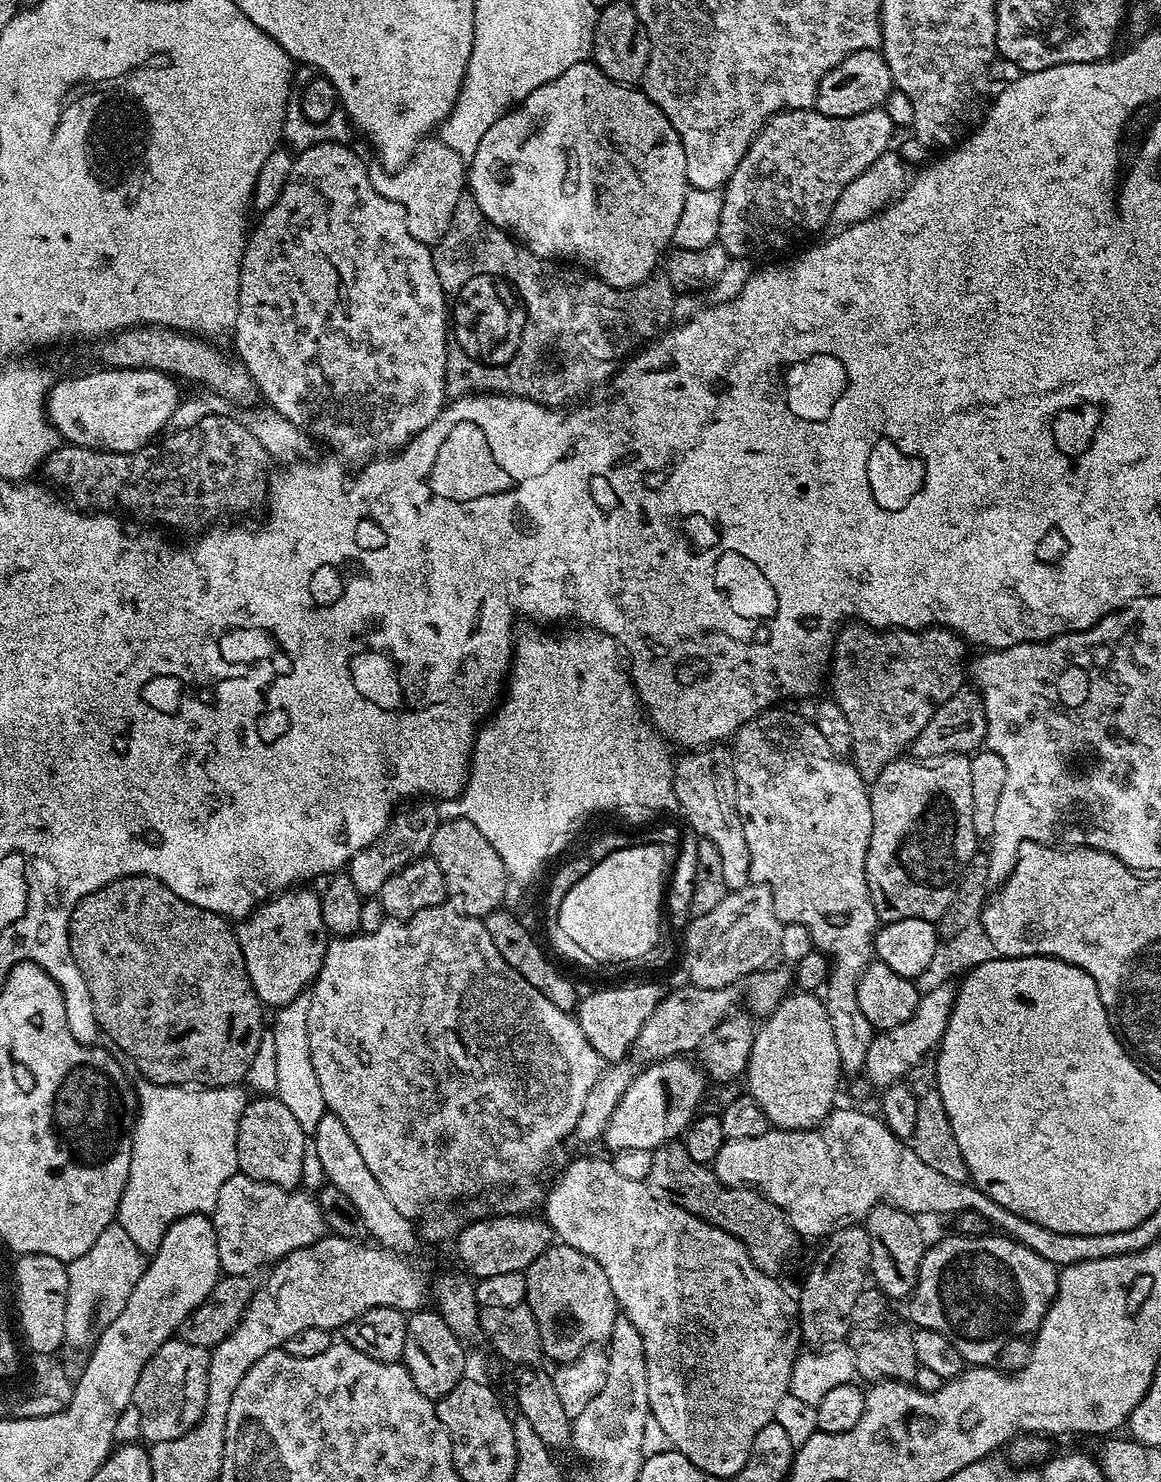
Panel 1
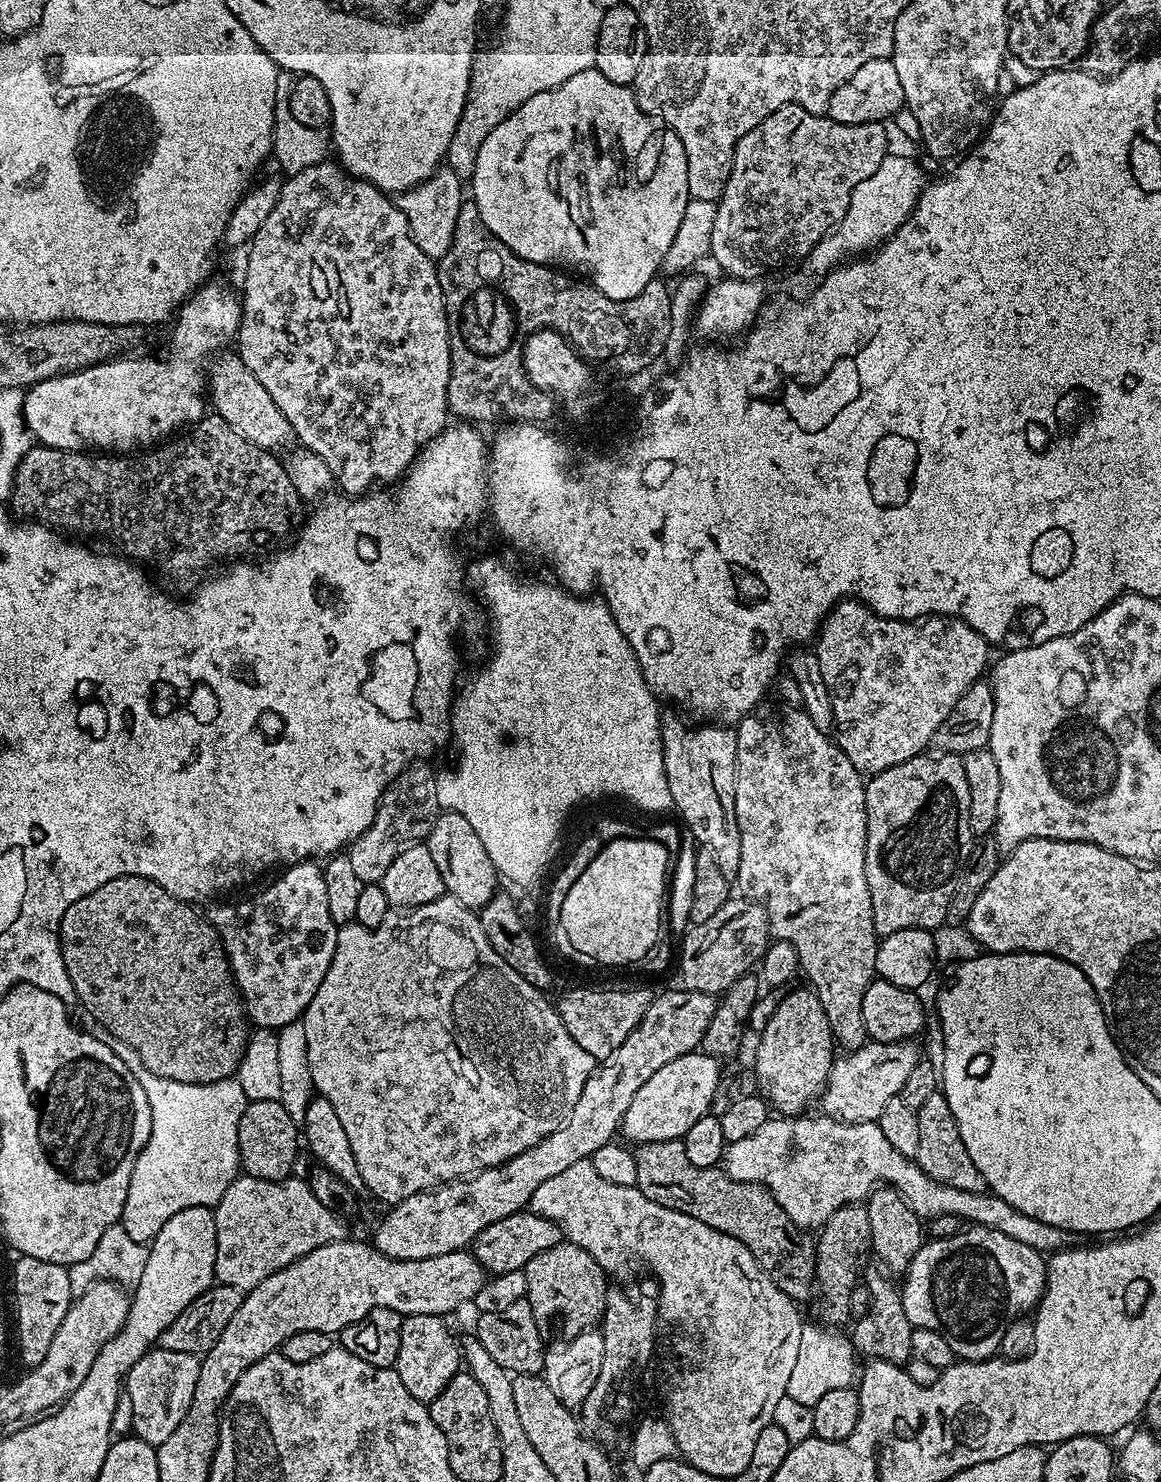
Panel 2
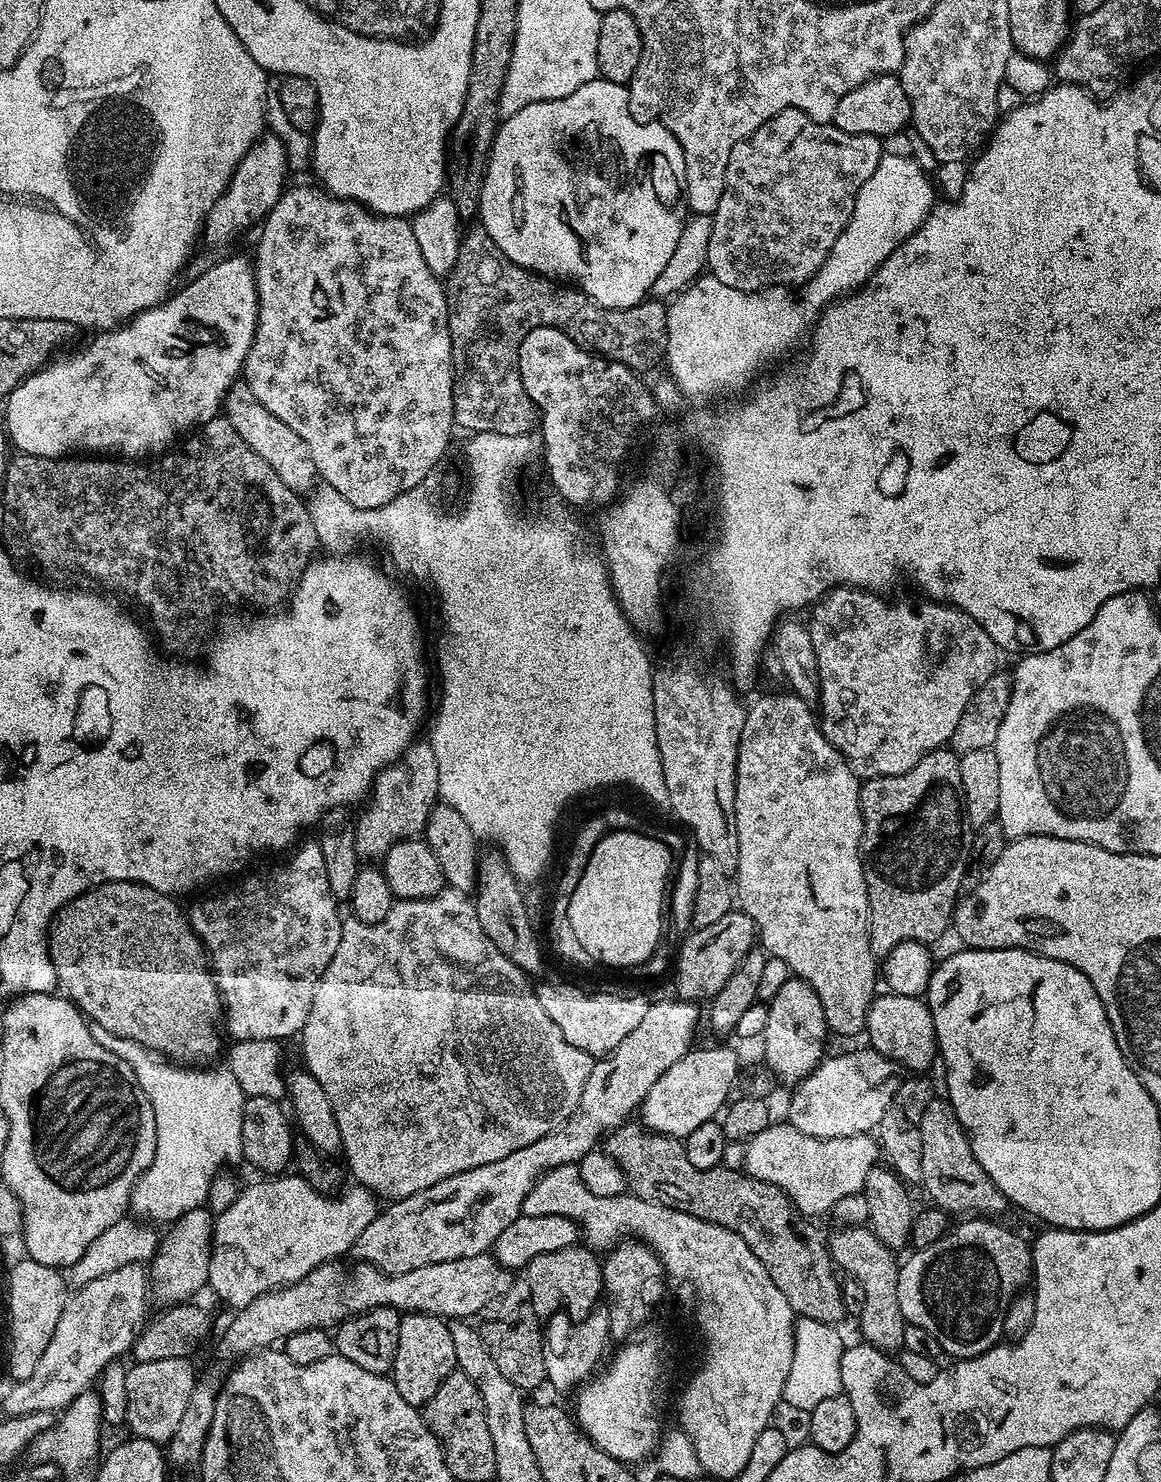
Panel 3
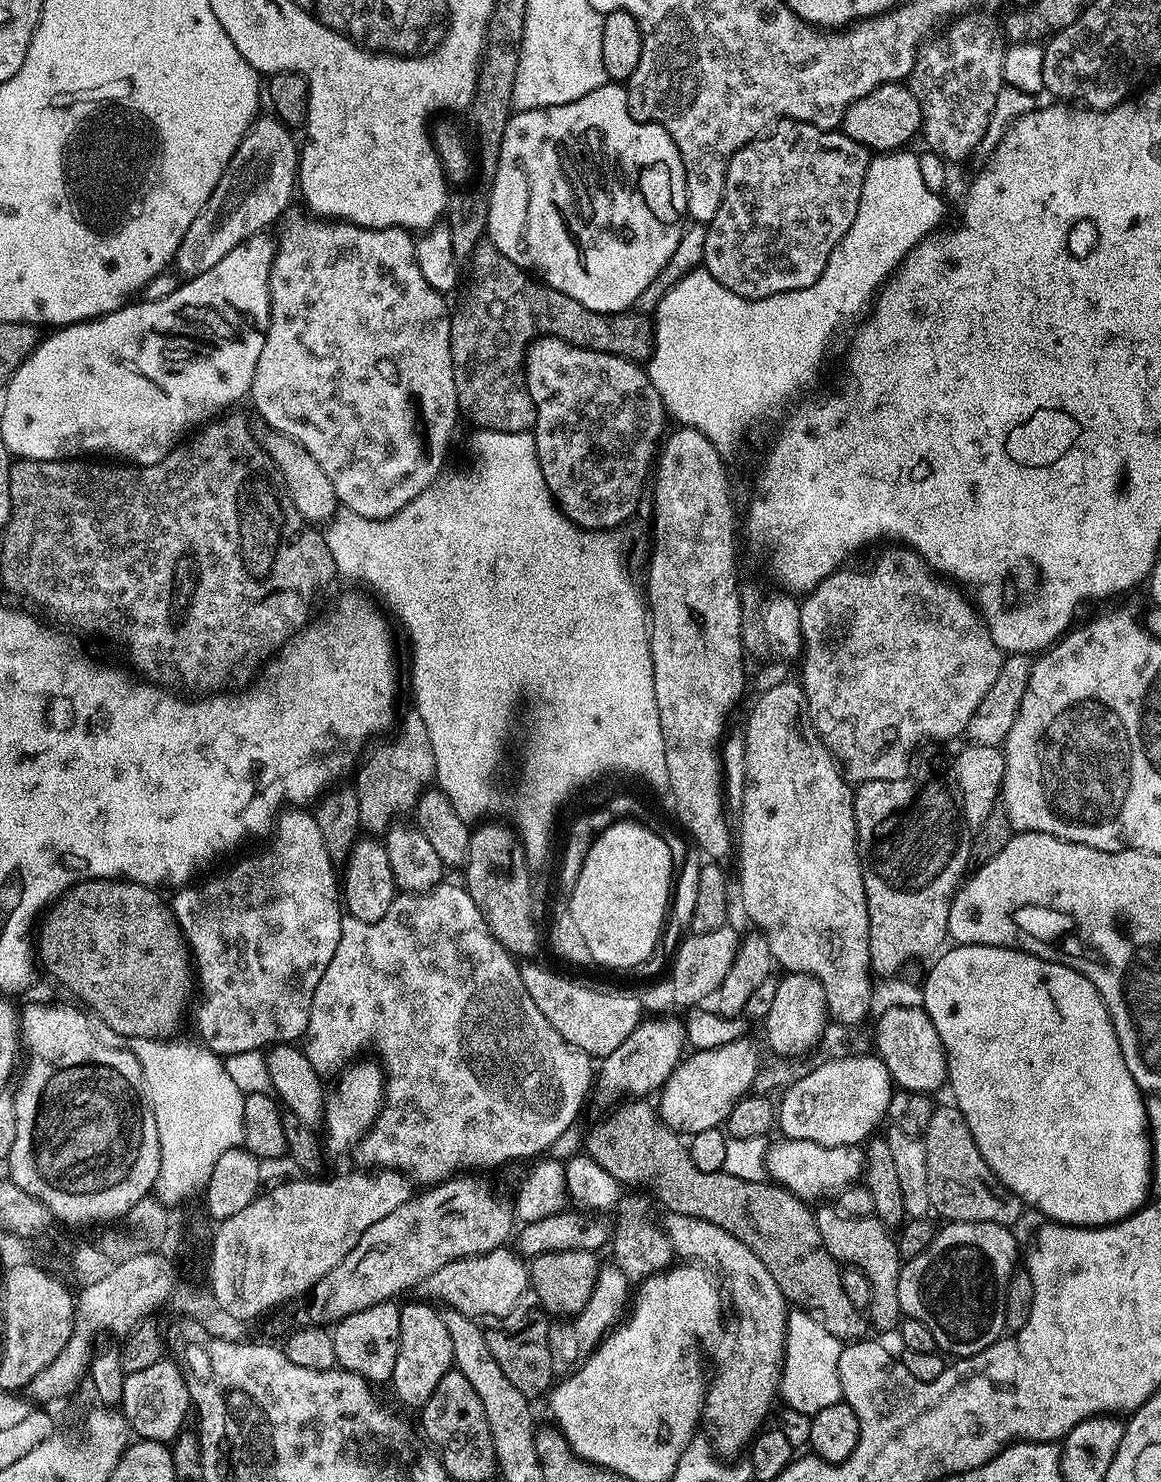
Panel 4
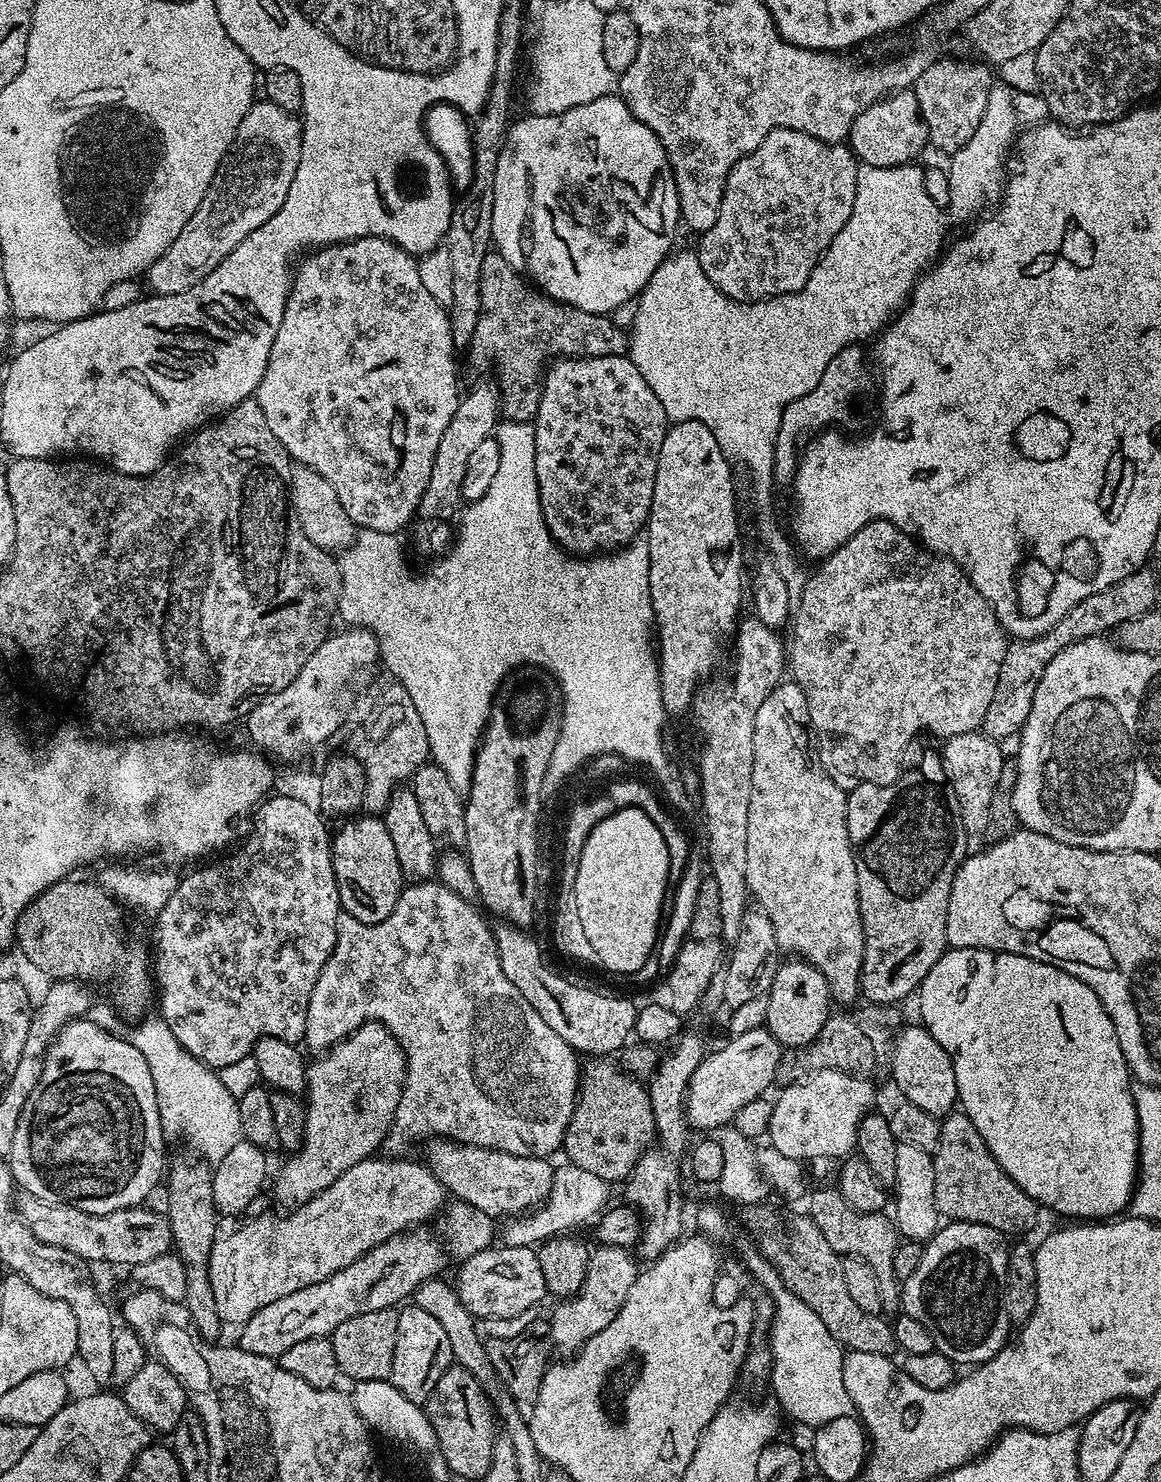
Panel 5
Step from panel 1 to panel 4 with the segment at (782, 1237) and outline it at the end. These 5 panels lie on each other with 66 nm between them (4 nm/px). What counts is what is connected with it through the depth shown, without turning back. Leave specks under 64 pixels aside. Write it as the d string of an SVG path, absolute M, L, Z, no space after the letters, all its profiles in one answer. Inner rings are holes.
M628 1098L617 1103L613 1107L617 1108L605 1120L598 1121L589 1130L588 1136L586 1132L587 1156L598 1166L602 1166L602 1169L612 1175L621 1186L645 1184L646 1187L653 1188L669 1208L667 1210L669 1213L705 1220L726 1230L726 1234L741 1240L759 1258L762 1266L770 1270L770 1275L774 1277L774 1282L778 1282L789 1305L808 1312L810 1318L826 1326L826 1330L830 1330L834 1338L842 1342L855 1342L867 1337L870 1325L865 1313L856 1308L854 1302L850 1302L850 1298L846 1298L846 1290L842 1287L841 1265L832 1257L830 1250L826 1250L822 1234L818 1234L815 1211L799 1196L775 1182L734 1178L722 1170L719 1172L698 1170L698 1166L690 1162L687 1143L683 1139L679 1140L681 1137L660 1119L659 1111L653 1105L651 1108L648 1102L644 1098Z

